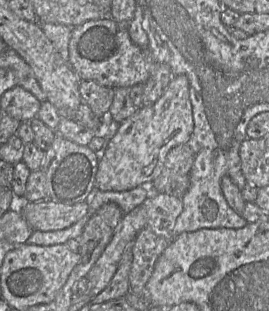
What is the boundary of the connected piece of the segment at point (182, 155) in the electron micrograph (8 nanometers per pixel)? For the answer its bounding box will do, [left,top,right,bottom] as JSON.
[152,145,195,194]

